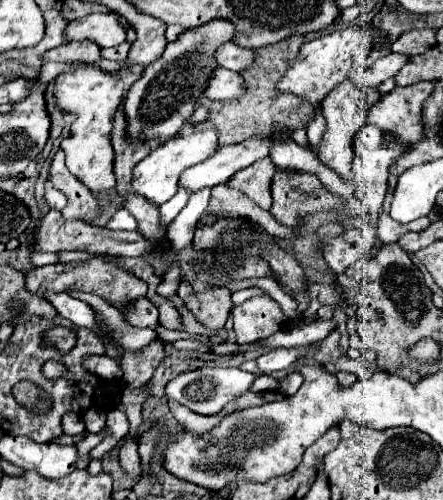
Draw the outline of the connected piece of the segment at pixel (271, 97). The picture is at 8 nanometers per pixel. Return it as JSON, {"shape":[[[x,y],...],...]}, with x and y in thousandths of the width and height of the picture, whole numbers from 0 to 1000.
{"shape":[[[655,72],[623,88],[591,92],[573,104],[573,124],[555,140],[542,144],[551,152],[555,184],[533,200],[470,200],[451,196],[451,208],[470,216],[470,236],[433,260],[474,260],[483,256],[492,264],[492,292],[519,292],[555,284],[573,272],[609,272],[609,264],[628,264],[628,256],[691,256],[691,240],[704,228],[704,216],[691,200],[655,188],[628,188],[619,184],[619,168],[641,152],[650,132],[668,120],[677,92],[686,88],[686,72]]]}

